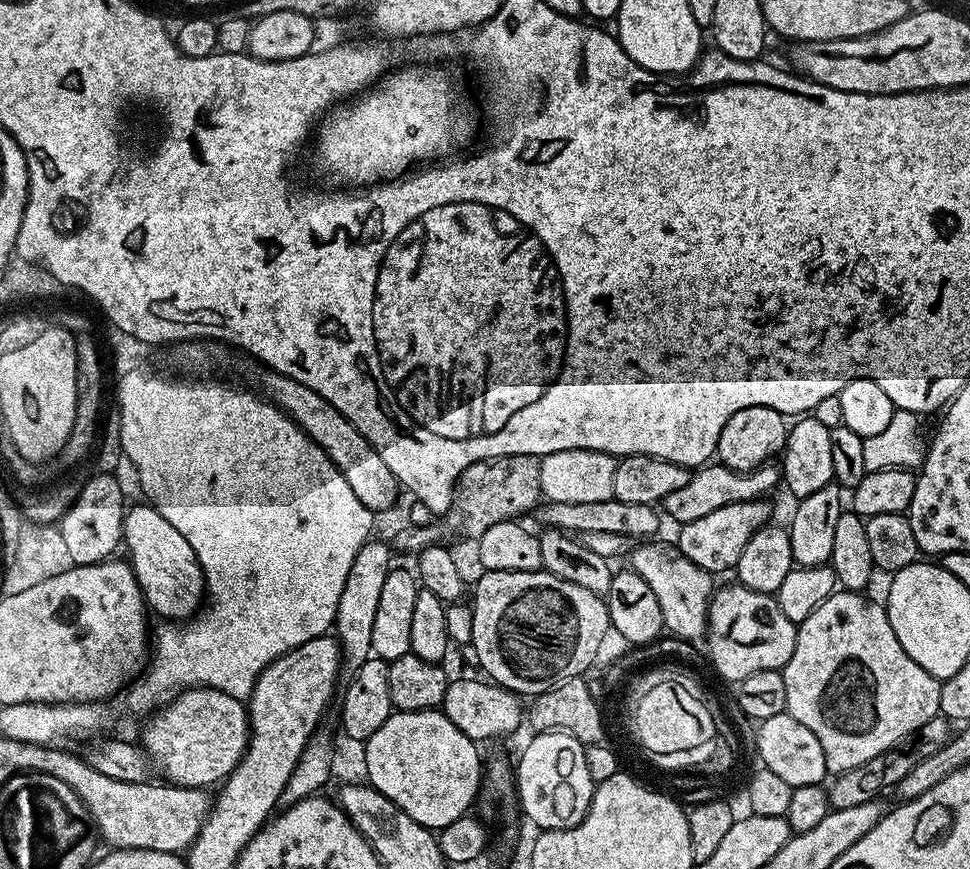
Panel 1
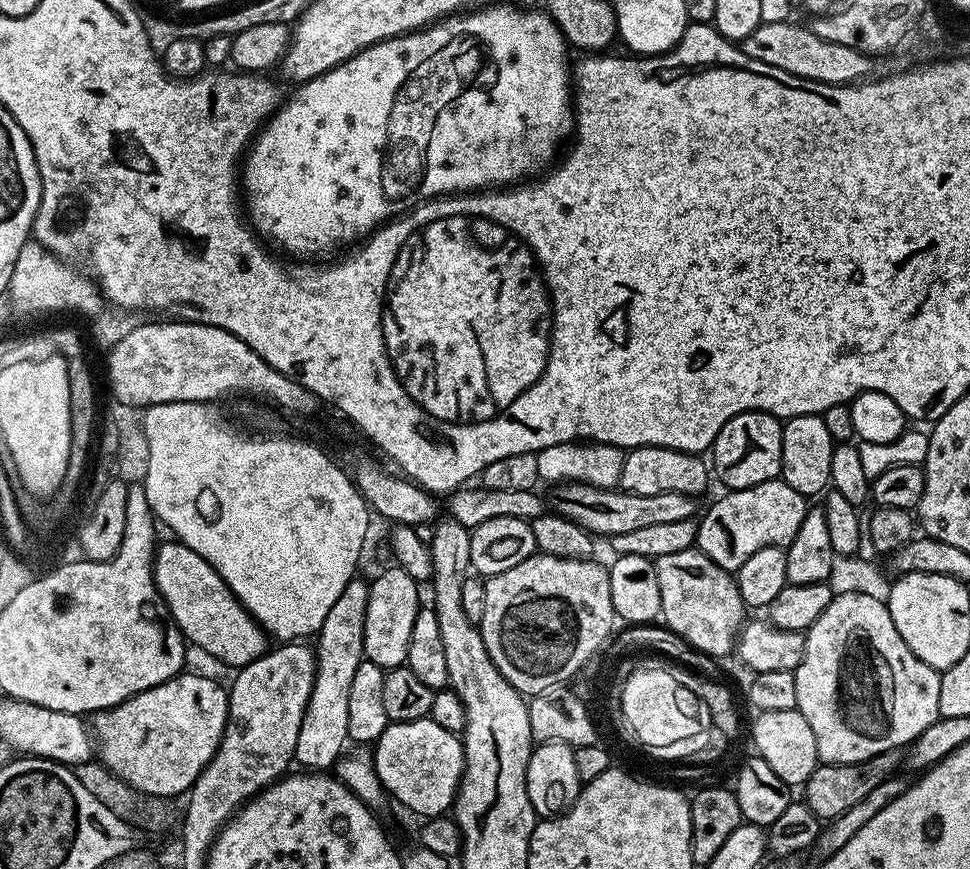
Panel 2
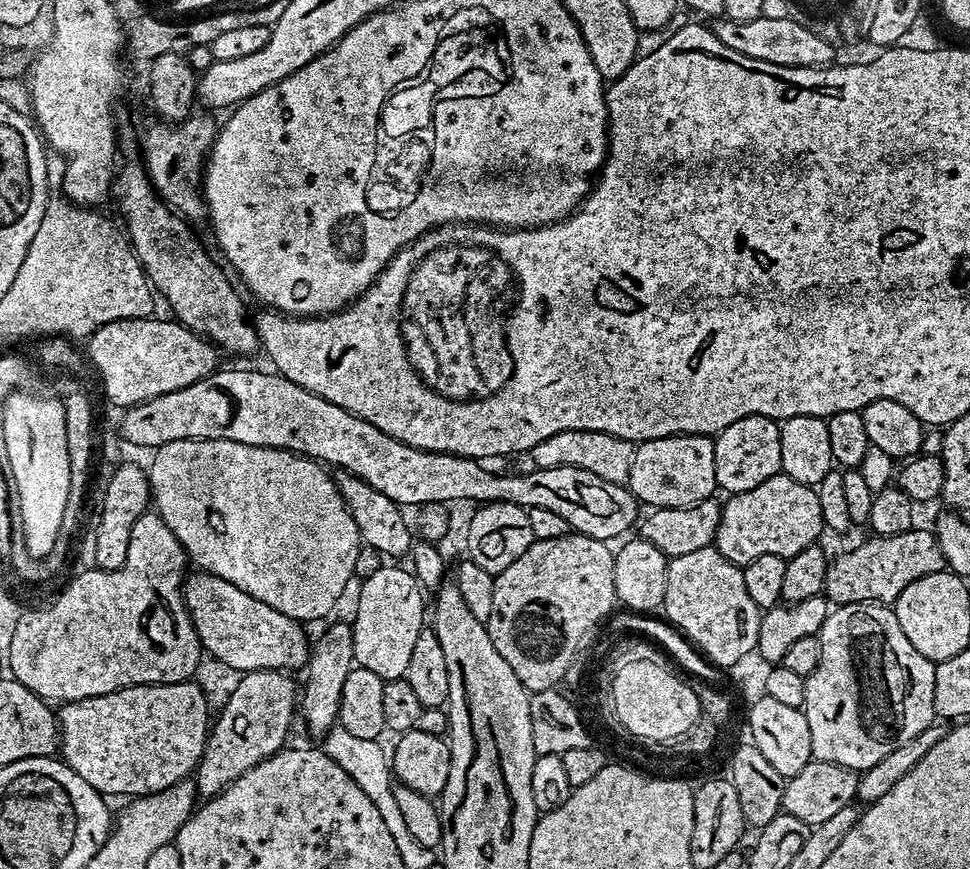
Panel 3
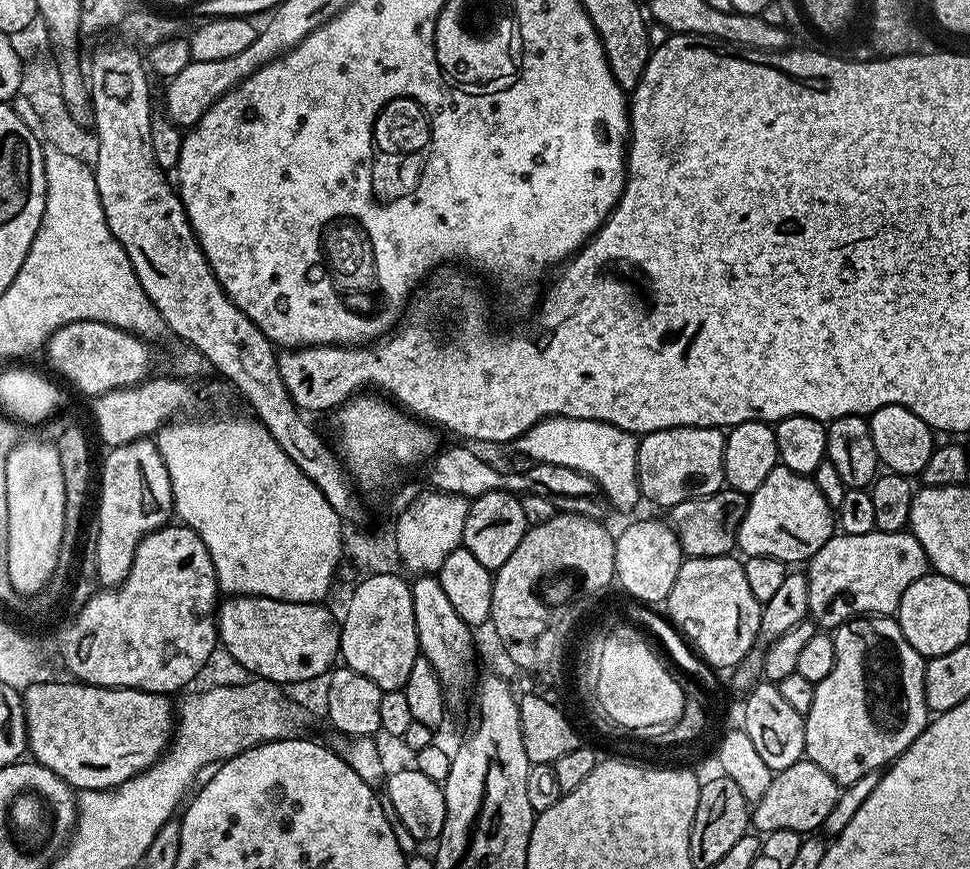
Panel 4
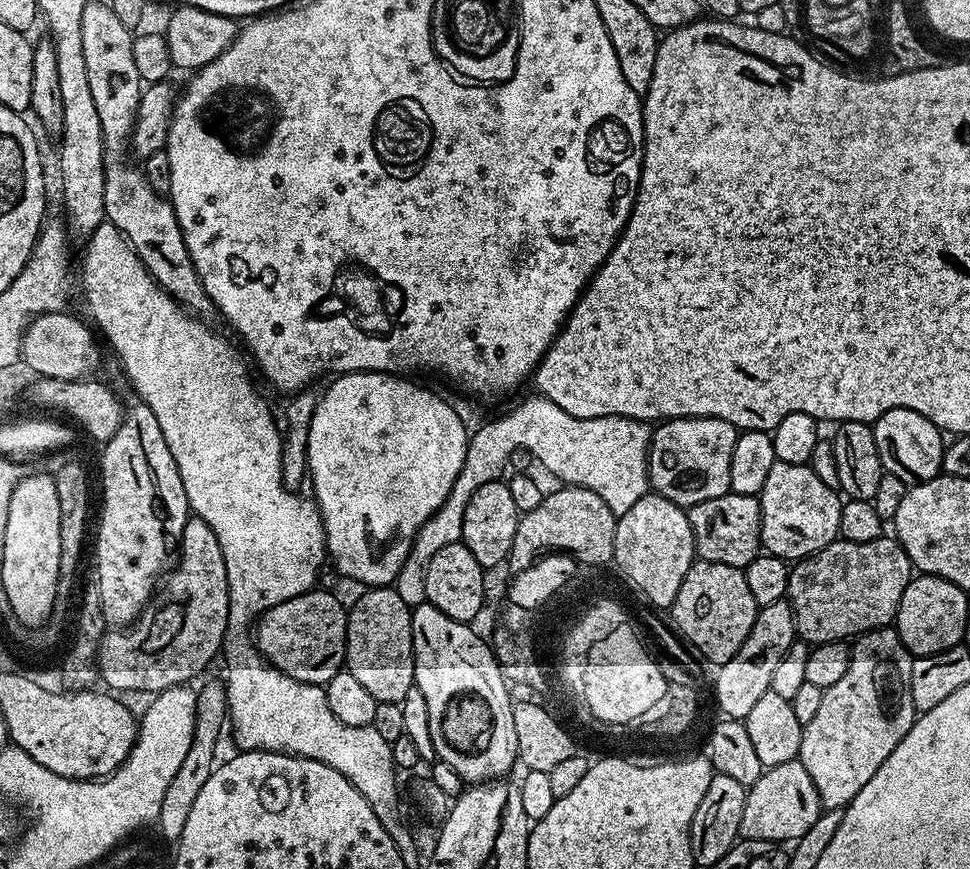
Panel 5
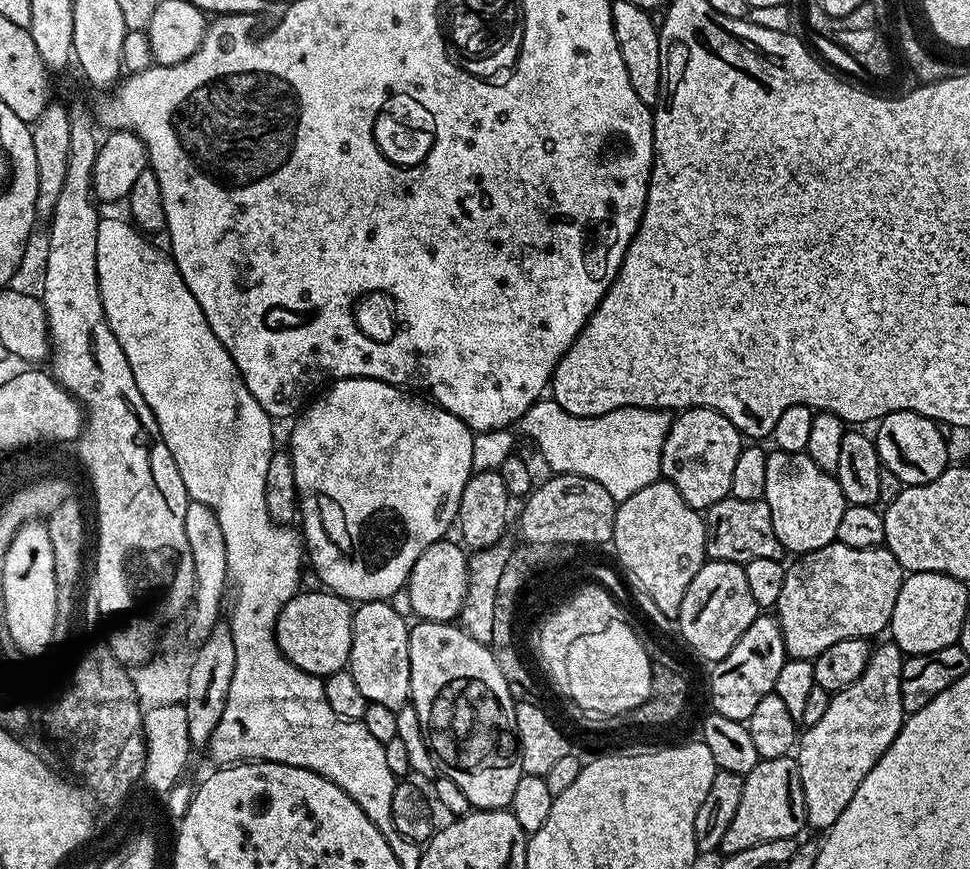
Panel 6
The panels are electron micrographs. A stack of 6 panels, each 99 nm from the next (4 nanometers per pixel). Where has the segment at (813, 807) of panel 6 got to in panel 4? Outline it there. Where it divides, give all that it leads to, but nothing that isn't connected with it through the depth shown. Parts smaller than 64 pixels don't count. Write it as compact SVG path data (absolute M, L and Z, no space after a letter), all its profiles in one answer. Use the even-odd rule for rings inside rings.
M857 616L855 620L847 620L845 624L840 624L831 633L834 642L834 666L830 670L830 674L826 674L826 678L822 678L822 682L818 682L814 690L814 706L810 706L808 715L804 717L804 733L806 734L806 742L804 743L804 754L807 759L812 760L818 766L822 766L822 770L826 770L826 774L830 774L830 778L834 778L837 784L843 786L858 782L858 778L862 778L862 774L870 774L871 772L880 772L888 767L892 761L901 756L906 749L914 742L914 738L918 738L918 734L924 732L924 728L930 722L930 713L926 706L926 694L924 693L924 665L925 657L920 655L918 650L914 650L914 646L910 646L910 642L902 634L899 619L892 616Z

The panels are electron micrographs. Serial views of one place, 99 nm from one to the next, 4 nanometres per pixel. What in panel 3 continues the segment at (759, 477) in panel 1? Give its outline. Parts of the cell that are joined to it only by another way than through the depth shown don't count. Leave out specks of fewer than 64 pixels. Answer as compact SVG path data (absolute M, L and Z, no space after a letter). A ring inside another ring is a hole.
M361 416L352 419L352 472L357 478L364 480L374 490L384 492L386 498L399 506L420 504L419 506L444 506L447 500L480 500L476 502L503 502L518 504L527 510L541 508L554 510L561 518L566 518L569 529L579 535L589 536L595 540L612 542L615 536L637 527L642 516L642 505L632 491L623 484L611 484L598 474L590 474L590 470L582 470L574 466L558 466L557 468L536 468L532 472L524 472L521 476L495 476L483 468L479 459L470 456L453 456L450 452L427 452L425 448L411 448L393 436L387 436L378 426L366 422Z

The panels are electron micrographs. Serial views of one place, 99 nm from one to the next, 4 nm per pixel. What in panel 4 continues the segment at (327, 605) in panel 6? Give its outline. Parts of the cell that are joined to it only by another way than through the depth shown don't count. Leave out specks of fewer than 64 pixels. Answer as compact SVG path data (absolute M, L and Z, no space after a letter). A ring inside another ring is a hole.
M236 596L216 609L216 634L221 649L225 648L242 667L253 672L253 677L273 680L275 684L289 686L303 680L316 680L337 663L340 654L340 624L328 608L320 604L307 604L304 600L275 600L272 596Z

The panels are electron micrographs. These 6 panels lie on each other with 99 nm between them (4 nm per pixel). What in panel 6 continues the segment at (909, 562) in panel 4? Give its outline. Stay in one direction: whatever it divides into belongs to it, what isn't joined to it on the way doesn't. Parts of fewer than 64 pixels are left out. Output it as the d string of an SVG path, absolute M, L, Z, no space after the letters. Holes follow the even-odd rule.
M833 542L813 552L805 552L793 560L796 561L792 565L787 565L786 582L782 582L782 594L774 609L791 659L813 661L818 654L822 654L822 650L830 650L834 642L850 638L873 638L891 625L894 602L898 602L898 590L902 590L906 573L898 558L894 558L886 546L854 550L854 546Z

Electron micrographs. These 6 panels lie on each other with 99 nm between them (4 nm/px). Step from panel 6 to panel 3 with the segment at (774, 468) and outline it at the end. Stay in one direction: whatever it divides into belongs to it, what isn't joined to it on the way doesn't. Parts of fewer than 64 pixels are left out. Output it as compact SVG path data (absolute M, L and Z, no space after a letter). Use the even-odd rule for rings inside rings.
M771 476L762 482L762 486L729 495L727 499L720 509L714 547L735 564L749 564L754 562L754 558L762 558L762 554L778 554L785 558L802 554L802 550L821 539L820 535L825 535L822 506L818 506L815 487L794 482L794 478L789 476Z

